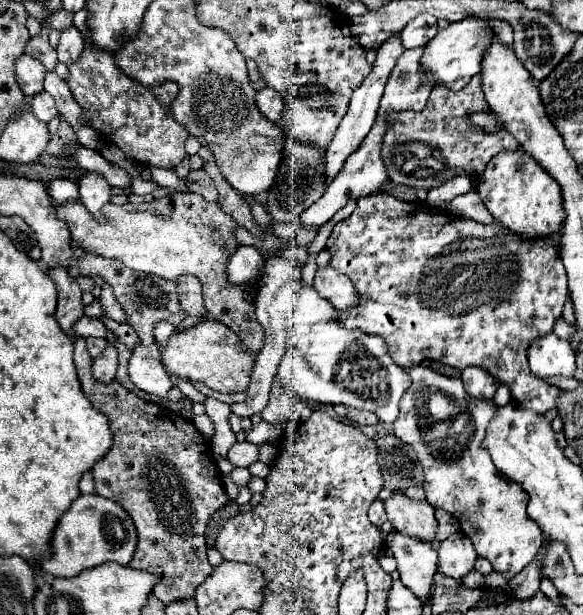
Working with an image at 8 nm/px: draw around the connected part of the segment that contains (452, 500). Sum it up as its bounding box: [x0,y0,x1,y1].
[395,389,543,579]

